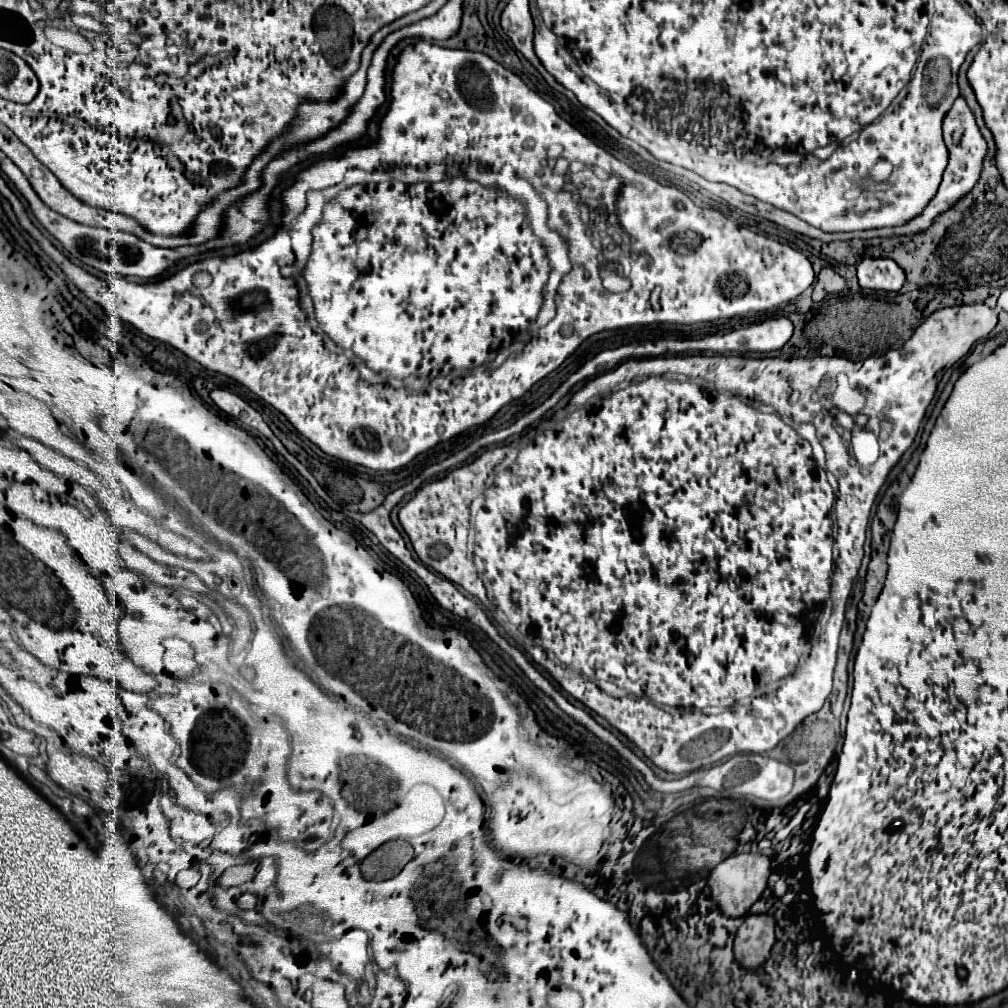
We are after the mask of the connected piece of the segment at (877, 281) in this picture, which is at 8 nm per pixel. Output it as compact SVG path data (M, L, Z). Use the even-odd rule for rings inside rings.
M865 257L857 265L857 279L863 289L899 291L905 283L905 273L895 265L893 259L871 259Z

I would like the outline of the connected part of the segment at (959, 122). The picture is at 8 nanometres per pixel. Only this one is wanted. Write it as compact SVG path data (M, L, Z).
M957 97L953 107L947 111L945 119L943 119L943 139L945 139L945 145L949 149L949 165L943 173L943 181L939 185L939 191L935 195L935 199L931 199L931 203L927 203L927 207L923 209L921 215L917 215L915 219L911 219L909 223L905 225L899 225L899 227L885 227L885 229L871 229L871 231L859 231L855 237L859 239L869 239L869 237L891 237L891 235L907 235L907 233L919 233L919 231L925 231L931 221L947 211L949 207L953 207L967 191L973 189L975 181L979 179L979 171L981 171L981 161L983 161L983 155L987 151L987 143L985 139L981 137L977 125L975 125L975 117L971 113L971 109L967 107L965 99L963 97Z

